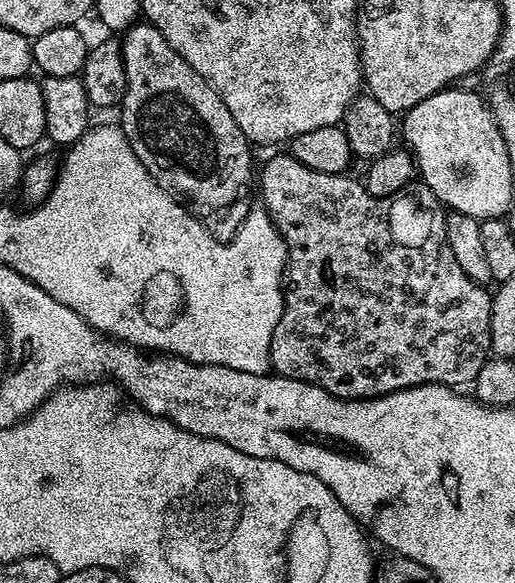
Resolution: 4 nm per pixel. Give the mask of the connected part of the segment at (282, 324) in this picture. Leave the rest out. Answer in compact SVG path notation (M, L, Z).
M290 154L272 156L261 168L259 165L258 188L260 184L260 196L264 199L262 207L288 248L282 281L284 312L280 315L268 351L272 355L271 367L279 375L310 382L343 400L371 400L373 396L385 396L419 384L471 385L476 379L478 370L482 370L485 360L490 356L492 292L485 285L475 284L470 278L466 278L462 266L454 262L454 254L450 254L448 243L444 240L445 213L431 199L428 201L420 196L401 194L391 197L385 203L381 197L369 194L359 179L351 180L350 177L351 175L348 174L318 174L318 170L310 170L310 166L302 166L302 162L298 162Z

